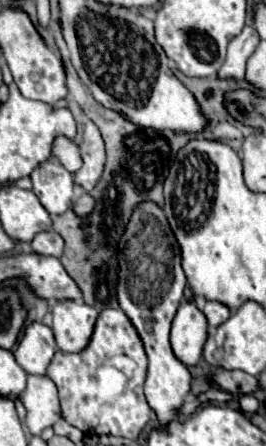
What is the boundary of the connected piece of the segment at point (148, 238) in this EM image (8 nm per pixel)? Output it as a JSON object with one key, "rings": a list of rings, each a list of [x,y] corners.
{"rings":[[[141,203],[127,225],[127,231],[119,239],[119,285],[117,299],[119,307],[133,321],[149,357],[149,369],[145,379],[145,399],[155,411],[161,425],[177,419],[185,397],[191,393],[191,373],[173,355],[169,345],[169,327],[175,311],[183,299],[187,285],[179,245],[171,235],[165,213],[155,203]]]}

